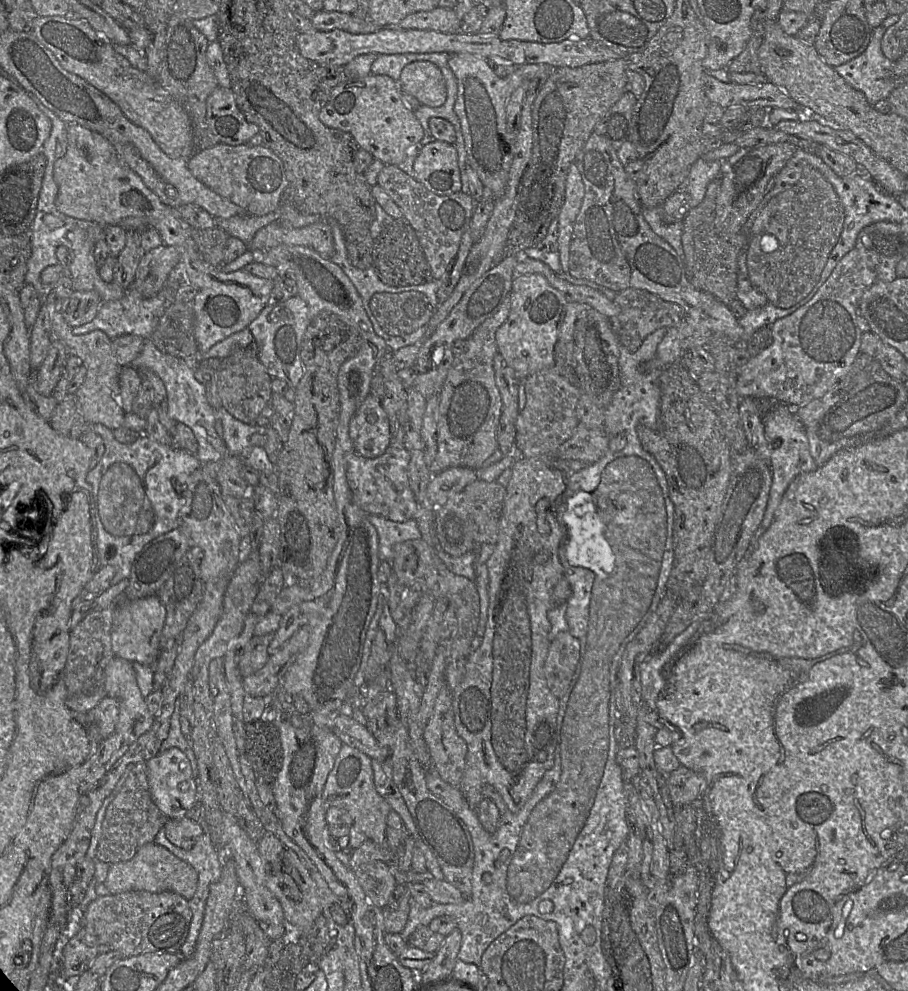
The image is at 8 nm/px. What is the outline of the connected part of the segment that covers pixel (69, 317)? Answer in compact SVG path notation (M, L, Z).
M75 291L59 302L64 321L71 327L90 322L97 314L102 300L95 291Z

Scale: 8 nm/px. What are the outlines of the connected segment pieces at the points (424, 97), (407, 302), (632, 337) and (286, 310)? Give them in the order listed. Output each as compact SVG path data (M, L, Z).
M416 60L406 64L398 79L400 88L420 104L437 107L446 100L446 86L440 69L430 61Z
M416 291L375 293L369 307L381 329L391 336L410 334L427 325L434 312L426 296Z
M629 288L618 292L614 303L620 307L618 315L609 317L619 343L630 351L636 351L644 339L659 328L676 327L686 320L686 311L676 303L667 302L646 290Z
M299 296L268 304L249 324L258 349L258 358L272 378L280 378L295 389L303 376L302 340L309 324L309 308Z

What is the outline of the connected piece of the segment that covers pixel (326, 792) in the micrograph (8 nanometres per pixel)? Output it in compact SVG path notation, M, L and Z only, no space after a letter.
M342 743L325 782L322 799L326 811L331 806L345 809L351 815L353 824L366 835L367 839L384 844L387 816L392 808L375 788L371 762L372 759L365 753Z

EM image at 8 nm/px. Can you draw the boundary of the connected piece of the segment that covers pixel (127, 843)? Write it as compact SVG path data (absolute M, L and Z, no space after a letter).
M146 762L135 763L120 792L106 810L99 843L95 856L92 858L94 864L103 862L110 866L130 860L141 847L153 842L167 820L151 798Z

